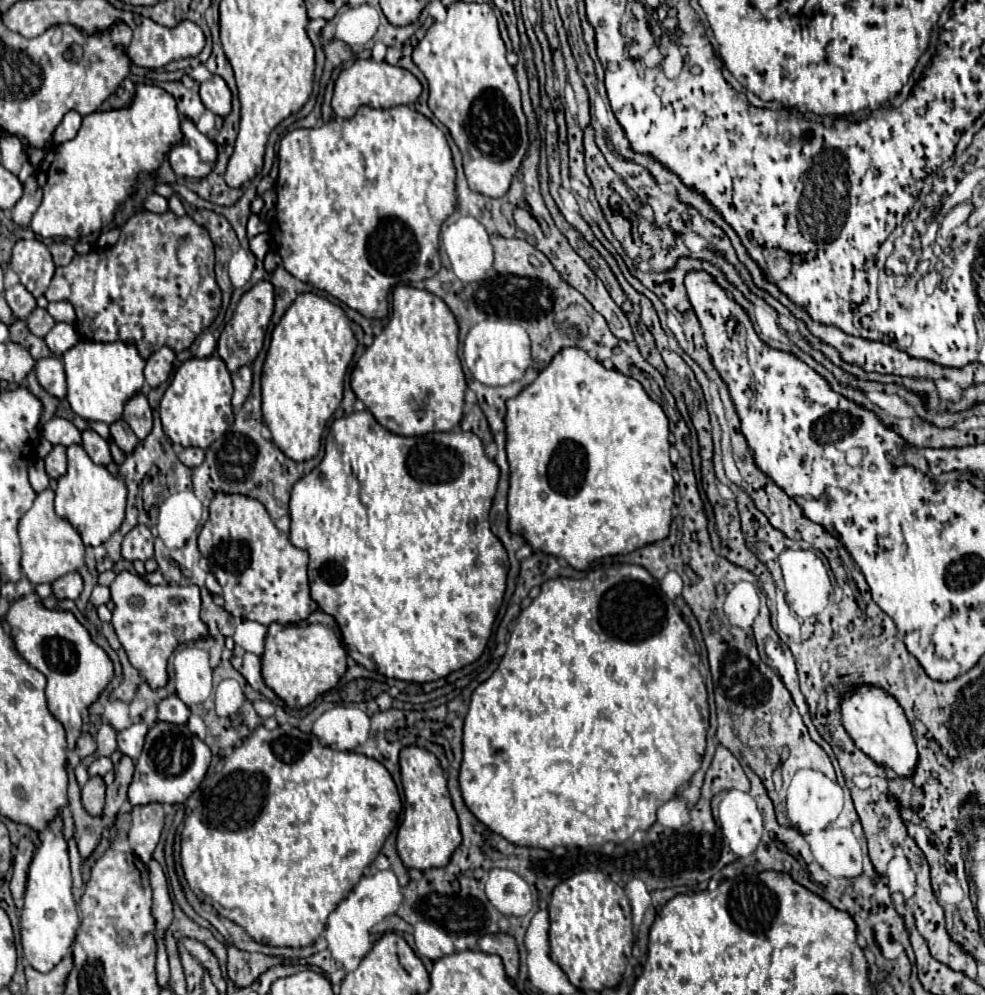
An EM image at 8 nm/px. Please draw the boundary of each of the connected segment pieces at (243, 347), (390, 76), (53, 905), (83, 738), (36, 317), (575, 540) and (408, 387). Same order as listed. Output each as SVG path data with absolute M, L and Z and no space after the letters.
M257 281L239 301L231 321L225 325L221 337L219 337L219 355L225 361L227 369L235 373L243 365L251 365L257 357L257 353L263 349L265 341L265 329L273 315L273 285L269 281Z
M357 59L351 67L343 69L335 81L333 95L333 111L337 117L349 119L357 113L361 105L369 105L373 109L389 109L397 105L413 105L421 95L419 79L403 67L393 67L385 61L377 63L373 59Z
M57 817L41 833L41 847L35 849L29 867L25 905L21 911L23 957L33 969L49 973L67 953L71 953L71 943L75 941L79 925L81 921L77 913L77 903L71 895L71 871L69 871L67 843L63 839L63 821L61 817Z
M81 733L79 739L77 739L77 743L75 743L75 753L83 759L83 757L95 753L95 749L97 749L97 745L95 745L93 735L91 733Z
M35 309L29 317L27 317L27 327L29 327L29 331L33 333L33 335L37 335L37 337L45 337L49 331L51 331L51 327L55 325L55 319L47 313L47 309Z
M567 347L557 353L547 369L539 373L539 377L523 389L517 397L507 401L507 459L511 467L511 487L507 499L509 511L509 529L521 535L533 549L565 559L571 567L583 571L591 561L605 555L621 555L631 553L643 545L661 541L669 535L669 525L673 519L673 497L675 497L675 479L673 465L669 461L669 421L663 413L661 405L655 403L639 381L625 377L615 369L605 369L597 359L593 359L587 351L579 347Z
M397 285L393 289L393 315L381 335L375 337L373 345L361 355L353 373L351 387L365 403L365 407L375 415L375 419L389 431L405 437L425 435L433 431L449 431L461 423L463 397L467 381L459 361L459 327L455 315L437 295L415 289L411 285Z

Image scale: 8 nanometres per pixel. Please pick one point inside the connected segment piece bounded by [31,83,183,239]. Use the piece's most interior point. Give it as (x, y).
(86, 179)

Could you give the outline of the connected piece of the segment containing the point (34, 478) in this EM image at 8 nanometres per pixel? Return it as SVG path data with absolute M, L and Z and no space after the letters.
M41 459L35 461L35 463L29 467L29 481L31 481L35 493L41 493L43 489L49 487L49 477L47 477L47 473L45 473L45 465L43 465Z

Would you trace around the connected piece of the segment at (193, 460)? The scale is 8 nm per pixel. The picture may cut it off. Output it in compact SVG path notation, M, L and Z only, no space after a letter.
M187 447L187 449L183 449L183 451L179 453L179 461L181 461L183 465L187 465L189 469L199 467L199 465L203 463L203 459L205 459L205 451L199 449L199 447Z

